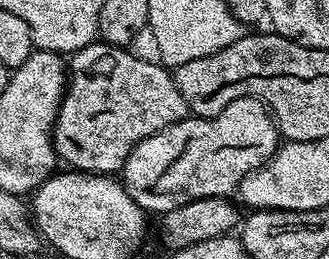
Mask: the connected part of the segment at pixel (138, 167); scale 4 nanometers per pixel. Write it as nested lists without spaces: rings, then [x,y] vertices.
[[[260,98],[234,99],[218,115],[189,115],[142,139],[126,159],[122,184],[145,214],[163,215],[194,199],[235,194],[242,181],[264,166],[281,144],[276,122]]]

